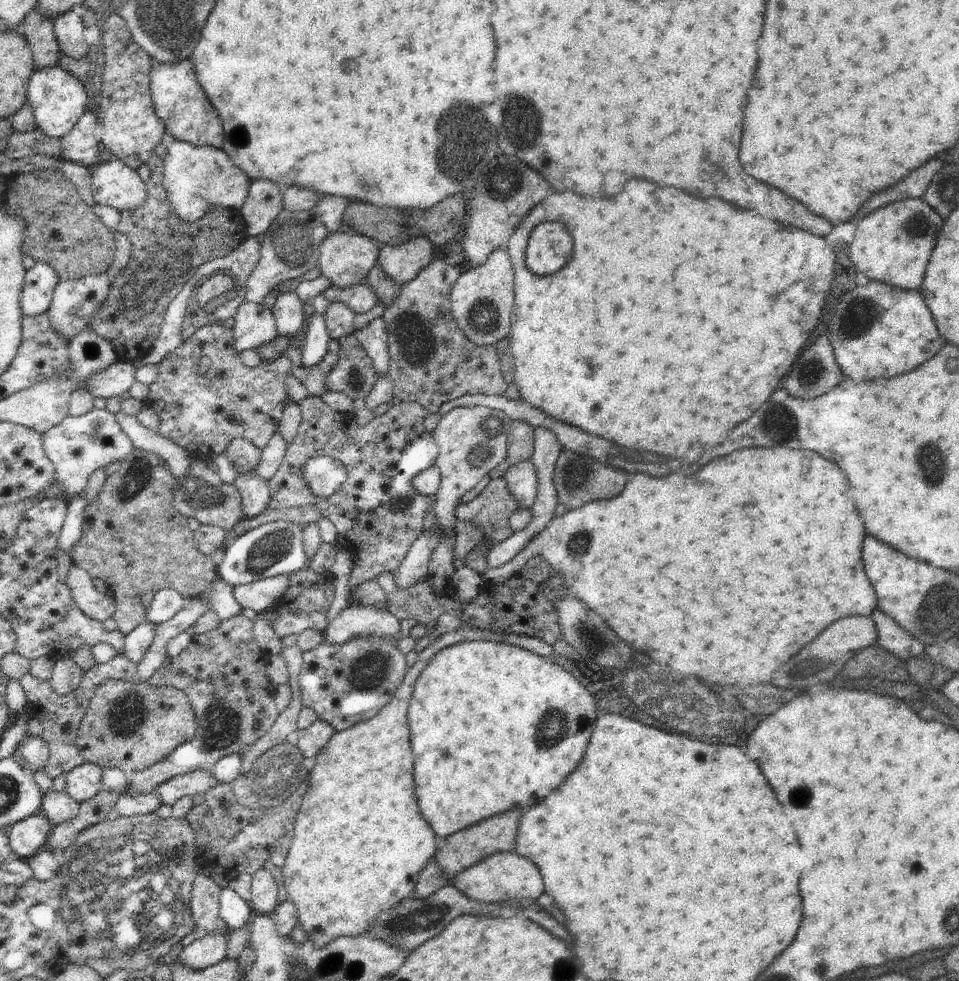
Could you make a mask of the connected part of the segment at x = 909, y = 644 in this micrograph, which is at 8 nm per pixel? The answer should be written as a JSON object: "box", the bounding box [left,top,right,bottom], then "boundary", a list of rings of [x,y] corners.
{"box":[871,608,924,662],"boundary":[[[876,608],[871,617],[877,628],[877,643],[890,654],[906,662],[924,652],[924,645],[901,629],[890,615]]]}

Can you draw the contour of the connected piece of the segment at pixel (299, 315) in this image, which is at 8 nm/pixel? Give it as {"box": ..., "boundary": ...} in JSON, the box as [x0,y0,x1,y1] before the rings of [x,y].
{"box":[273,291,305,337],"boundary":[[[295,291],[282,293],[275,302],[273,313],[277,334],[280,337],[295,337],[305,321],[302,310],[303,302],[300,302]]]}

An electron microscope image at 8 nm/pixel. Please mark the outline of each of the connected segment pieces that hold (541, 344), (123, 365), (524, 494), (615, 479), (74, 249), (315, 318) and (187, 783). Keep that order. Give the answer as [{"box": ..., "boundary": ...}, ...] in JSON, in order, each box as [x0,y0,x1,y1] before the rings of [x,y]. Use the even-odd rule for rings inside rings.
[{"box":[507,180,836,464],"boundary":[[[630,180],[626,188],[608,200],[582,198],[574,192],[556,194],[554,190],[541,200],[512,233],[507,245],[514,269],[514,306],[511,316],[509,340],[513,354],[514,382],[520,392],[521,400],[539,408],[548,416],[568,420],[583,431],[616,442],[618,446],[630,450],[650,450],[666,458],[682,458],[682,464],[694,464],[704,452],[722,444],[726,434],[734,430],[742,420],[748,420],[770,396],[778,390],[780,380],[786,376],[788,368],[796,360],[800,348],[810,338],[816,328],[824,300],[828,298],[834,272],[836,256],[824,238],[810,232],[786,228],[784,224],[760,218],[758,212],[746,212],[732,208],[724,200],[698,200],[686,192],[662,184],[652,184],[648,180]],[[543,222],[562,223],[574,238],[572,258],[558,272],[540,276],[525,264],[527,244],[534,228]],[[570,416],[576,420],[570,422]]]},{"box":[87,360,136,399],"boundary":[[[119,360],[108,370],[92,375],[87,380],[88,390],[94,397],[107,399],[111,396],[124,396],[134,384],[136,371],[133,363]]]},{"box":[502,459,538,509],"boundary":[[[528,459],[511,466],[502,477],[520,509],[530,509],[538,494],[538,479],[534,463]]]},{"box":[553,451,628,510],"boundary":[[[562,451],[555,464],[553,472],[554,484],[557,490],[557,502],[564,504],[568,510],[574,510],[586,506],[592,501],[609,501],[616,498],[626,482],[628,476],[620,469],[607,467],[601,462],[595,461],[592,457],[579,455],[572,451]]]},{"box":[2,171,116,280],"boundary":[[[58,171],[12,174],[2,194],[9,217],[26,221],[21,250],[36,261],[51,264],[60,280],[81,279],[107,272],[115,255],[116,236],[80,196],[76,185]]]},{"box":[301,315,331,367],"boundary":[[[313,315],[306,331],[304,348],[301,348],[302,367],[316,366],[327,353],[327,346],[331,338],[328,336],[323,315]]]},{"box":[153,769,218,806],"boundary":[[[198,769],[183,775],[176,775],[168,782],[156,787],[153,792],[160,793],[164,803],[174,806],[181,796],[186,796],[186,794],[193,796],[198,792],[205,793],[218,784],[210,769]]]}]

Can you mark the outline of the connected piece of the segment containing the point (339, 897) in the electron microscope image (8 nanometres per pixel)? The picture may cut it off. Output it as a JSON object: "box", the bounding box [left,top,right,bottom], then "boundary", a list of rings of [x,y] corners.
{"box":[281,624,553,949],"boundary":[[[462,624],[462,627],[448,634],[442,635],[439,639],[436,639],[430,647],[425,648],[422,652],[419,652],[417,662],[407,670],[406,676],[403,678],[400,688],[394,693],[392,700],[376,713],[370,720],[355,724],[349,729],[337,732],[335,736],[332,736],[328,741],[328,744],[320,750],[315,756],[316,764],[313,770],[309,773],[309,785],[305,792],[302,806],[300,807],[293,832],[292,842],[287,854],[286,862],[281,868],[283,874],[283,886],[286,890],[286,898],[290,899],[297,908],[297,917],[299,918],[299,925],[304,929],[304,932],[308,933],[308,938],[314,943],[317,949],[323,949],[328,946],[333,940],[339,937],[356,937],[358,935],[364,935],[371,925],[375,922],[380,913],[391,911],[396,908],[404,898],[410,896],[413,890],[416,888],[420,873],[427,867],[429,860],[434,858],[438,846],[436,846],[436,833],[429,827],[429,824],[422,818],[417,800],[416,784],[414,784],[413,775],[413,752],[409,737],[409,722],[407,719],[407,710],[409,702],[414,692],[415,684],[420,678],[422,671],[428,666],[428,663],[443,649],[446,647],[456,646],[470,641],[494,641],[497,643],[504,643],[507,645],[514,645],[533,652],[542,658],[548,658],[553,653],[553,647],[546,644],[539,638],[518,638],[518,636],[508,636],[508,633],[495,633],[490,630],[482,630],[476,627],[468,627]]]}

